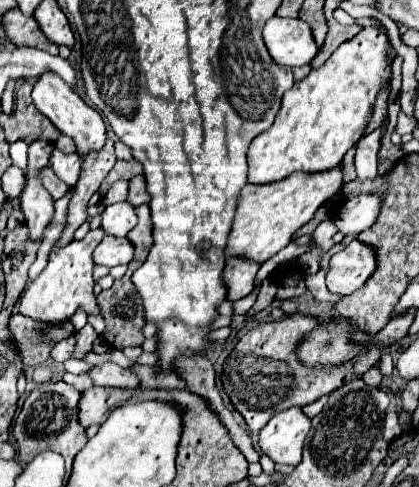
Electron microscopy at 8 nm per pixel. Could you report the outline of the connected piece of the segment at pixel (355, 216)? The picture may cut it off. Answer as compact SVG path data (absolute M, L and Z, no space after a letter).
M370 194L356 196L342 204L334 222L338 226L338 232L342 232L346 238L358 238L358 234L368 230L376 222L378 212L380 212L378 196L370 196Z

